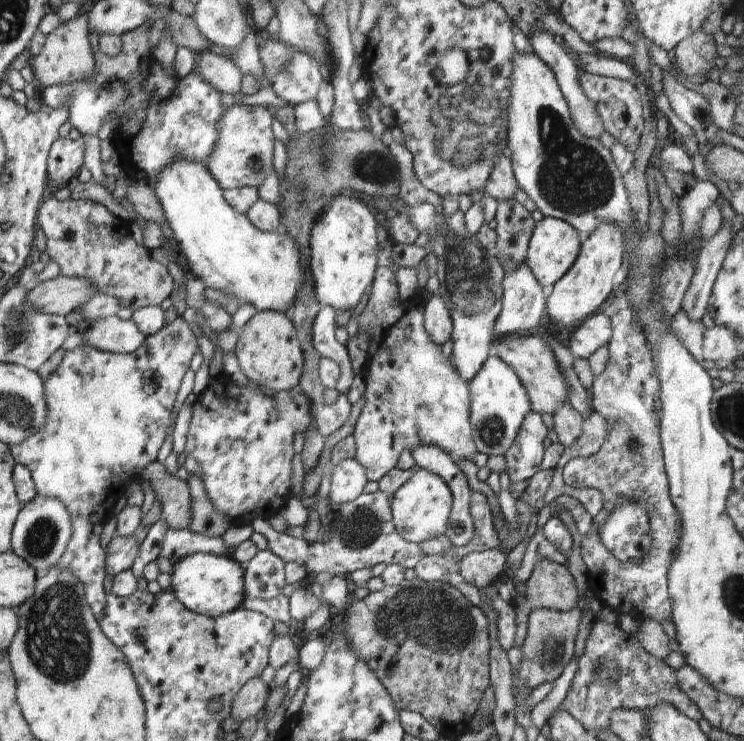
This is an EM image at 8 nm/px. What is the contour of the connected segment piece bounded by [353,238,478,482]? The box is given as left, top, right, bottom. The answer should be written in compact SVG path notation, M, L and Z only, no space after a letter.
M388 238L388 240L383 243L383 248L377 252L377 267L375 268L375 279L373 280L370 298L366 304L366 307L359 316L359 330L362 332L368 331L371 334L369 348L374 348L374 350L369 350L370 364L368 364L368 382L365 382L366 389L365 393L363 394L365 405L363 406L359 417L355 421L355 427L353 430L353 435L355 438L355 455L353 458L364 467L367 480L376 480L376 482L378 482L382 476L388 474L388 472L390 473L390 470L396 468L398 457L404 448L408 448L411 451L411 448L414 445L436 445L439 446L444 452L447 452L452 458L458 457L459 459L465 458L466 460L473 460L474 454L478 453L476 445L472 440L473 432L471 431L471 424L469 421L469 382L467 383L465 380L462 380L459 377L455 366L451 363L451 359L444 358L442 355L442 347L437 345L424 330L423 316L425 315L424 312L426 304L422 302L417 308L408 308L408 310L405 310L402 306L400 306L402 300L399 298L399 288L395 279L395 272L398 266L391 255L391 248L393 246L394 242Z

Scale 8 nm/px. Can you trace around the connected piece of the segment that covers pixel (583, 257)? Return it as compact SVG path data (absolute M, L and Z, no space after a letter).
M602 221L596 230L581 244L580 252L546 300L546 310L554 324L565 328L576 326L590 315L598 312L602 302L617 291L612 285L616 272L620 270L624 258L625 234L618 223Z

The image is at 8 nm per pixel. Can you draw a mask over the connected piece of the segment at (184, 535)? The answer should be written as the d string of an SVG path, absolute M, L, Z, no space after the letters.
M166 529L160 554L160 560L170 560L171 564L177 563L181 558L190 556L192 553L212 553L224 555L227 547L221 537L205 537L193 533L190 529Z

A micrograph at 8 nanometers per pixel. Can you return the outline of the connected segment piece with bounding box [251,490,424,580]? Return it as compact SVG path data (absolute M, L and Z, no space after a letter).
M380 490L369 494L362 493L353 501L341 504L341 507L335 511L338 511L338 515L335 517L333 514L330 531L311 543L288 533L279 533L268 524L267 519L254 518L251 525L255 532L260 532L266 537L268 550L279 556L285 563L297 562L304 565L307 576L310 576L311 580L323 572L350 576L358 569L370 569L382 562L387 565L403 566L405 569L414 568L424 556L419 544L404 540L395 529L392 522L391 502L388 501L387 493Z

